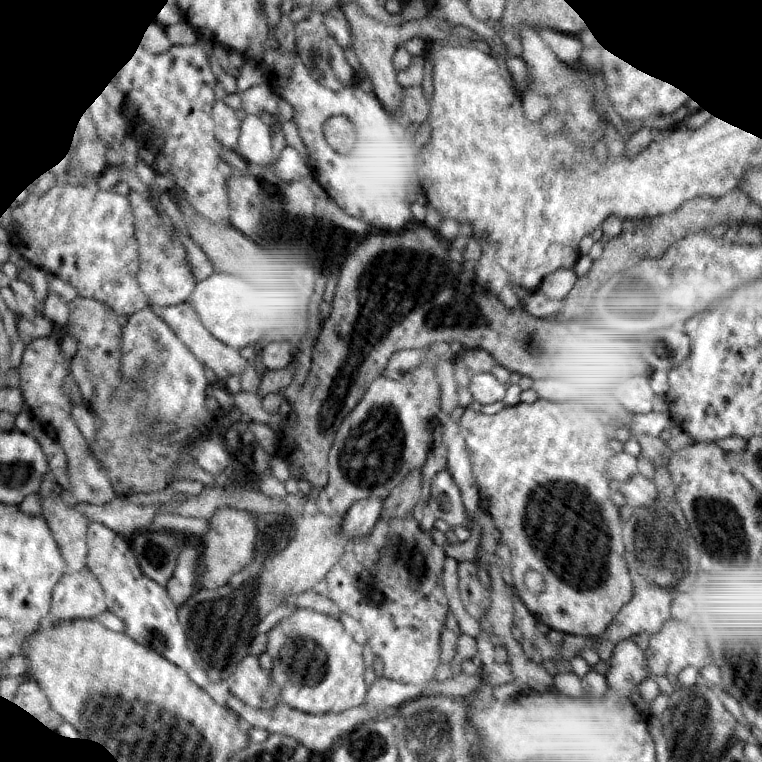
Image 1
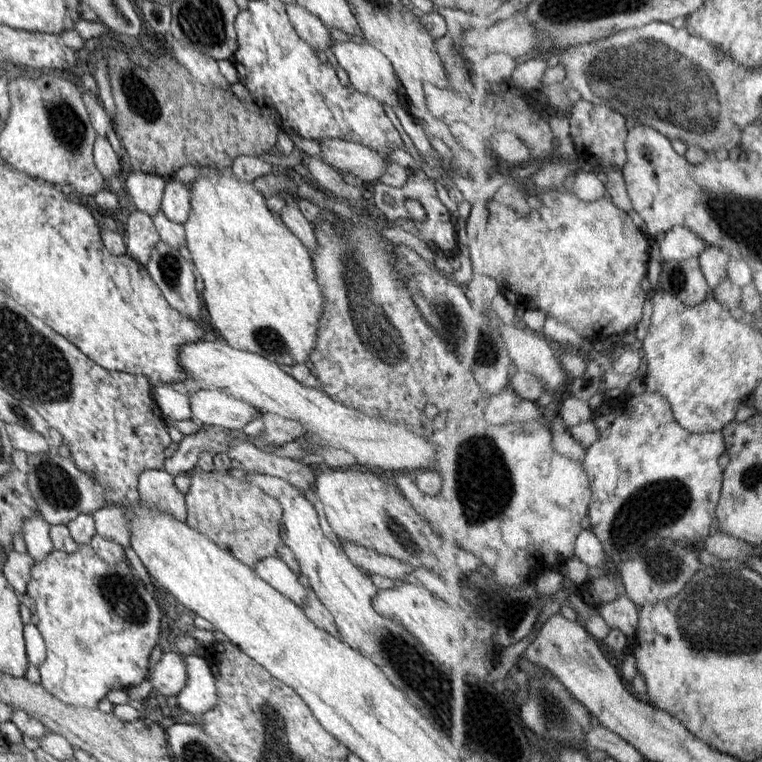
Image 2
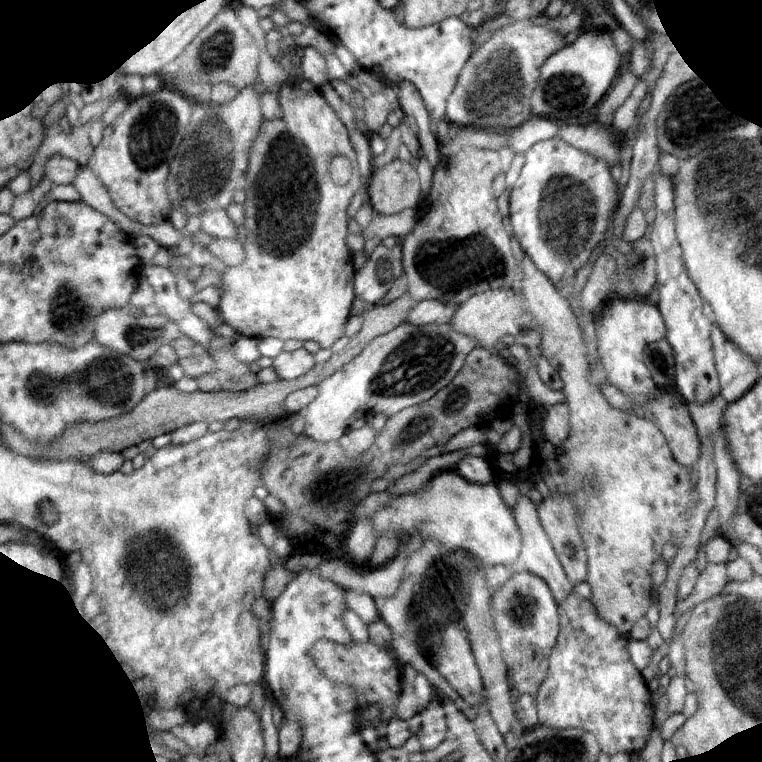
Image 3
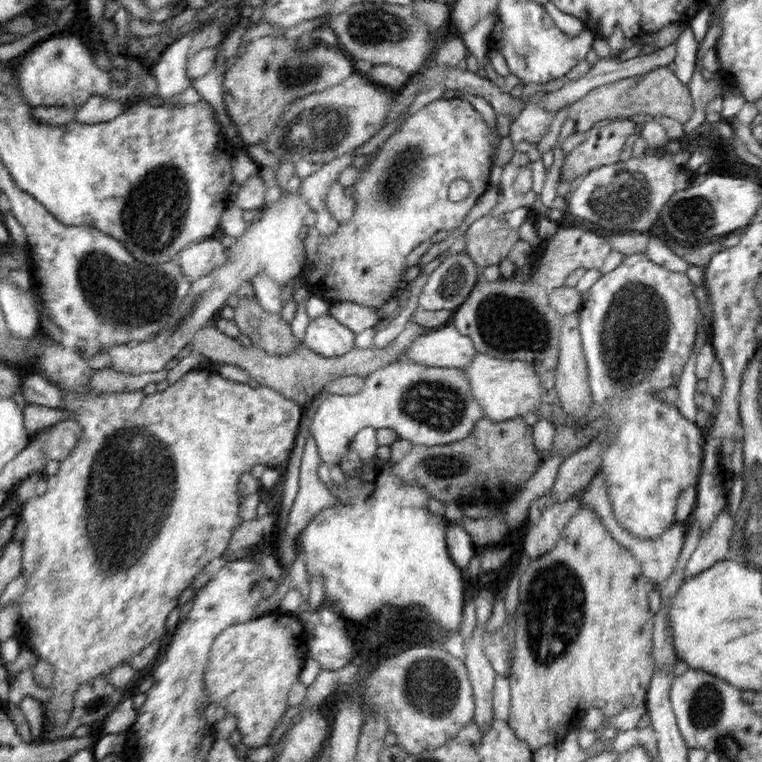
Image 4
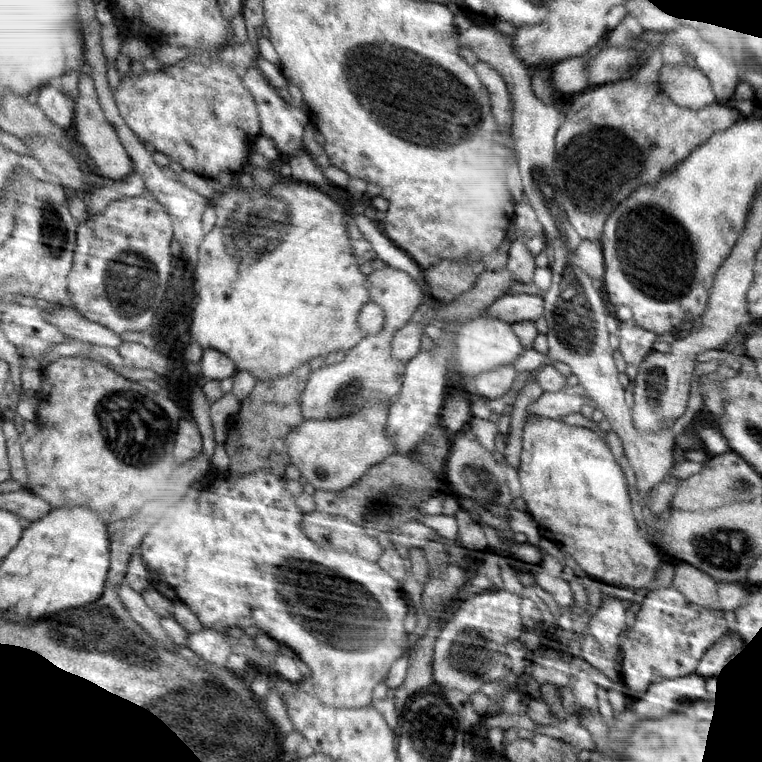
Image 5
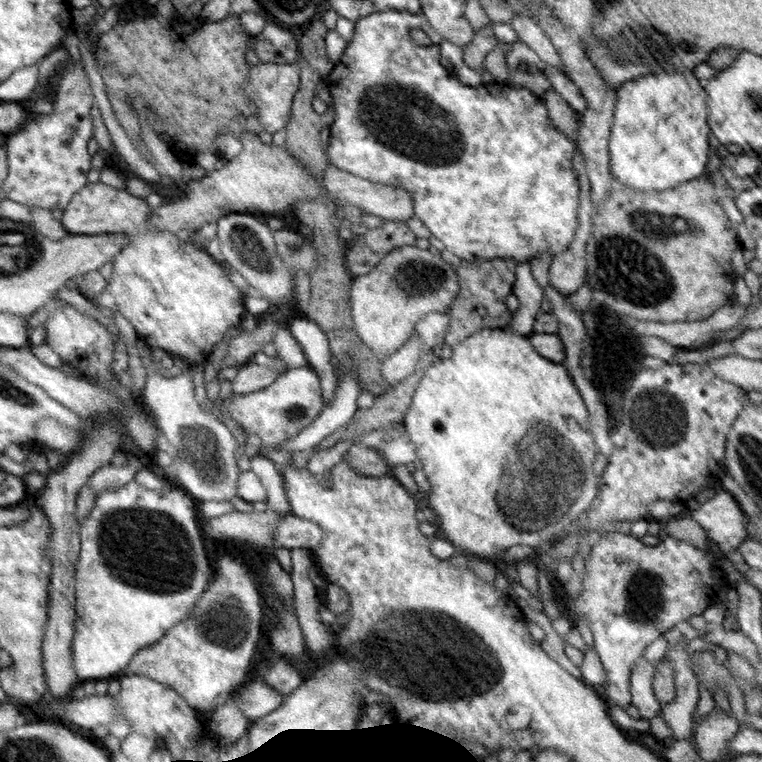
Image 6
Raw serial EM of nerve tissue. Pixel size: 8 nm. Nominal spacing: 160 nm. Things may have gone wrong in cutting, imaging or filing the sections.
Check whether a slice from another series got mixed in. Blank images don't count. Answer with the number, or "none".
2

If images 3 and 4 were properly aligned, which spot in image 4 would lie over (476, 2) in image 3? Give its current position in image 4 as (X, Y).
(647, 117)

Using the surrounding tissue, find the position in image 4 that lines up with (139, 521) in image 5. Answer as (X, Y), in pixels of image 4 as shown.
(637, 561)

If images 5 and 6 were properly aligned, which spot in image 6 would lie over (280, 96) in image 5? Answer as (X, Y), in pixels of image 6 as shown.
(549, 618)

